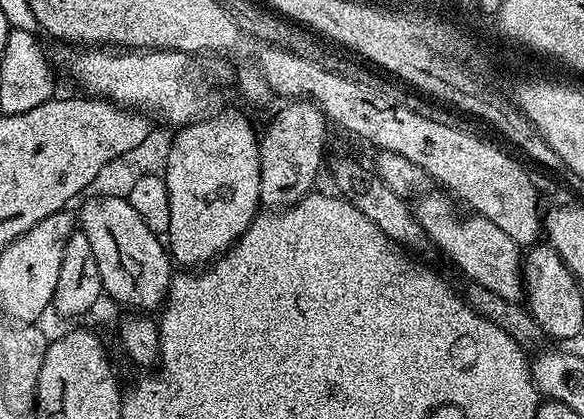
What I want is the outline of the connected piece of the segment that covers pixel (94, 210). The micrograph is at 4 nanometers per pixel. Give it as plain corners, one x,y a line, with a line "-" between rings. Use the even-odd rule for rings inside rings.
91,195
91,200
83,199
82,220
80,216
80,230
92,242
92,254
96,254
96,266
100,270
102,291
107,297
111,296
118,304
123,304
126,310
137,310
143,314
153,313
161,309
166,303
166,296
170,292
170,278
172,275
172,257
167,245
160,241
159,233
148,230
144,226
144,218
132,210
127,197
106,197

